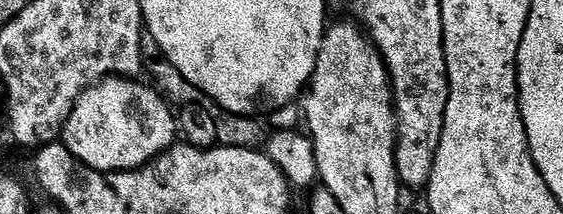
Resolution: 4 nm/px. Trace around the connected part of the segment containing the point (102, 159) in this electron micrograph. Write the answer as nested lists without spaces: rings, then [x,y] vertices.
[[[112,77],[81,93],[61,136],[73,157],[94,171],[135,171],[175,146],[176,112],[154,86],[139,82],[143,81]]]

